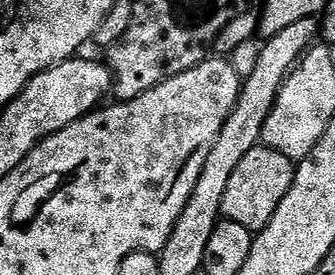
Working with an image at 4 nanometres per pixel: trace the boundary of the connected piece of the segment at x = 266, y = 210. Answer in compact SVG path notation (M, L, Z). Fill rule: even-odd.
M258 146L255 150L247 150L239 161L239 167L227 181L227 191L223 193L221 215L231 222L239 222L247 226L254 234L263 231L265 224L271 222L275 210L279 210L279 202L287 198L287 190L291 190L291 182L297 173L297 164L275 148Z

